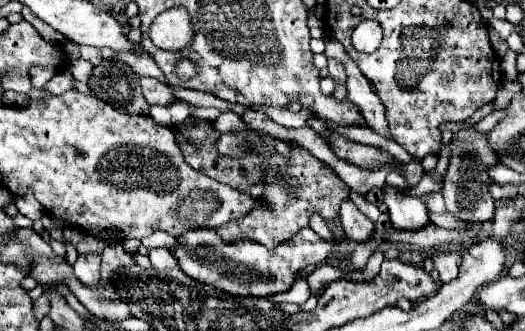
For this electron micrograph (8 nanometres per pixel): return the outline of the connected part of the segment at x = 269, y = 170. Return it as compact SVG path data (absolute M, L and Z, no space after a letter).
M243 130L243 132L225 132L219 136L219 140L215 142L215 148L219 154L229 156L233 160L241 160L245 156L249 156L253 152L253 148L257 150L257 154L261 154L263 164L261 164L261 172L263 172L263 196L259 198L259 204L247 212L245 216L231 220L229 224L223 224L219 228L215 228L215 232L225 240L225 242L233 242L239 236L241 238L251 238L255 242L263 242L265 248L275 250L277 244L281 244L283 240L289 240L293 236L293 232L299 232L301 228L307 228L309 218L313 214L319 214L321 218L329 220L329 218L337 218L339 216L339 206L349 200L349 186L335 174L335 170L317 160L315 156L309 154L309 150L305 150L299 144L289 142L289 150L291 156L283 156L281 152L277 152L275 148L267 146L261 138L263 132L259 130Z

